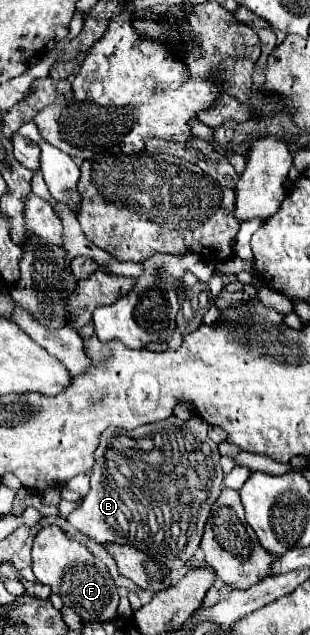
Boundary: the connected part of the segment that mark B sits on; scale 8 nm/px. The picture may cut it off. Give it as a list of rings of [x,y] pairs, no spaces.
[[[170,417],[166,421],[150,423],[134,431],[108,429],[100,437],[100,447],[94,453],[96,465],[92,469],[92,489],[84,497],[82,505],[66,519],[78,531],[102,545],[128,543],[138,551],[148,553],[152,559],[166,563],[166,567],[170,569],[182,567],[188,559],[194,557],[210,509],[224,489],[224,473],[220,467],[218,445],[206,435],[206,429],[208,423],[204,423],[200,417],[190,417],[188,421]]]

